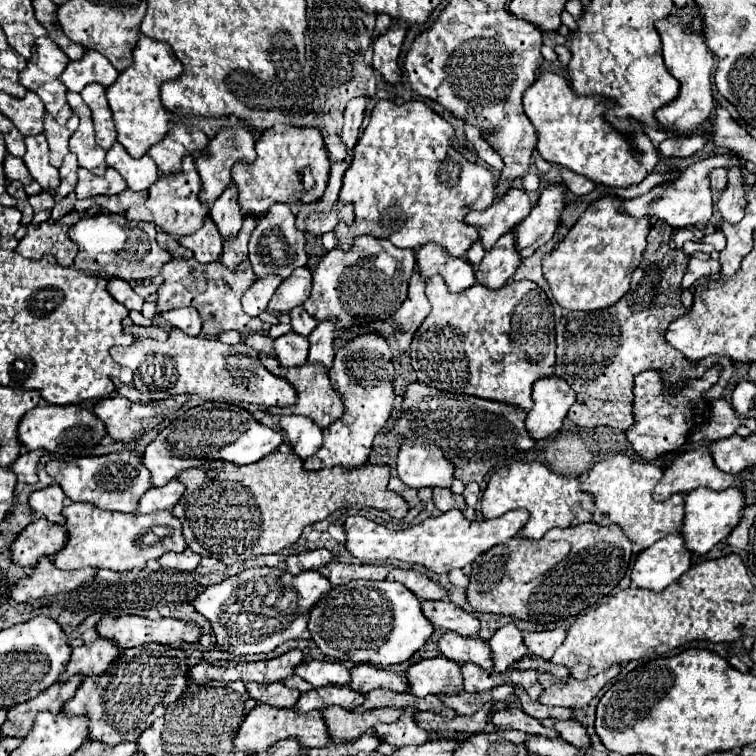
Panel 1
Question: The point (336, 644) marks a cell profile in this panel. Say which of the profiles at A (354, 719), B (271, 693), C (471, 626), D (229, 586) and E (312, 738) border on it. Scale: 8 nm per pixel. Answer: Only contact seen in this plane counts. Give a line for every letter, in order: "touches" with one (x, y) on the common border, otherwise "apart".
A: apart
B: apart
C: touches (426, 616)
D: touches (312, 608)
E: apart

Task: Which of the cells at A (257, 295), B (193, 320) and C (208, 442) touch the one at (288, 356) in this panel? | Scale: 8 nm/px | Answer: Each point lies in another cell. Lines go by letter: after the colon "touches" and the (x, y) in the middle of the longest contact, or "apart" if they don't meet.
A: apart
B: apart
C: apart

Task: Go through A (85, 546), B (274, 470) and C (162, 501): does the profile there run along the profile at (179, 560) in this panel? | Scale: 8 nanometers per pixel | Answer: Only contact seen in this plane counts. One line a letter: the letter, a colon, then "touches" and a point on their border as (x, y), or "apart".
A: touches (173, 551)
B: touches (194, 551)
C: apart

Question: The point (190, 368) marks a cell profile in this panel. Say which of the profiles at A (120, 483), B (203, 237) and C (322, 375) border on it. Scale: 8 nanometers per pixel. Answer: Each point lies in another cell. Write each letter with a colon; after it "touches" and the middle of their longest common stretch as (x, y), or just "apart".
A: apart
B: apart
C: touches (280, 377)

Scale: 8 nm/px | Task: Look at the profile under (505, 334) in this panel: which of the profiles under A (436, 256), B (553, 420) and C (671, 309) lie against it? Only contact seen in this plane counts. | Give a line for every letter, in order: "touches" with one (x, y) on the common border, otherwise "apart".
A: touches (448, 286)
B: touches (531, 390)
C: touches (555, 347)

